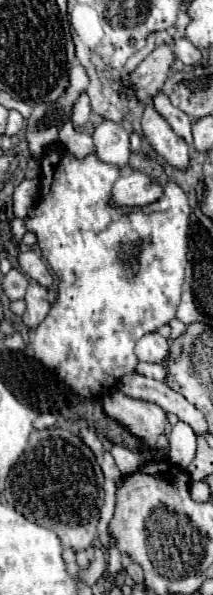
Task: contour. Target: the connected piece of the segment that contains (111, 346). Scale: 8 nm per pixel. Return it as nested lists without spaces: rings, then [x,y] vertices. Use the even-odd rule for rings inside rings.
[[[53,151],[47,157],[41,159],[41,193],[39,199],[35,203],[35,207],[31,209],[29,217],[25,219],[25,227],[27,231],[37,235],[37,245],[43,253],[43,257],[47,259],[47,263],[51,265],[53,273],[59,279],[57,285],[57,295],[55,301],[51,303],[51,311],[45,317],[45,321],[29,333],[29,341],[31,341],[31,349],[35,353],[35,359],[41,361],[45,367],[53,369],[55,375],[77,395],[81,397],[91,397],[91,395],[101,395],[101,393],[109,393],[115,387],[111,387],[111,381],[119,381],[123,375],[133,373],[137,367],[137,357],[135,357],[135,343],[139,337],[143,337],[145,333],[153,333],[157,331],[161,325],[169,323],[175,317],[177,305],[179,305],[179,297],[181,297],[181,285],[183,285],[183,271],[187,265],[187,229],[189,229],[189,203],[187,203],[187,195],[173,181],[168,181],[164,186],[164,192],[159,200],[144,207],[127,207],[127,209],[119,209],[109,205],[109,193],[111,193],[111,185],[115,183],[115,179],[123,173],[123,167],[117,165],[107,165],[101,163],[97,159],[97,155],[89,155],[87,159],[79,161],[75,159],[71,153],[65,151]]]

